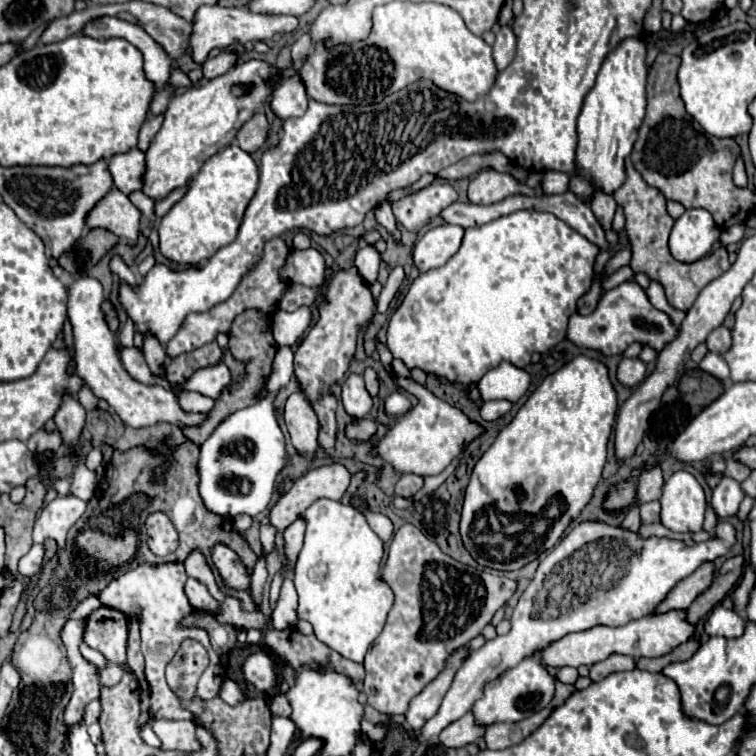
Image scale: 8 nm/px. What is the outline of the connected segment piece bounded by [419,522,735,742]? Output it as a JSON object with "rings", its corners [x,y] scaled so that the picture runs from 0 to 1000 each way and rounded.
{"rings":[[[795,690],[763,693],[713,746],[708,765],[679,807],[679,828],[673,839],[644,847],[604,886],[581,942],[560,960],[554,981],[578,974],[591,958],[620,942],[628,926],[639,918],[639,907],[655,899],[665,886],[679,884],[692,870],[710,868],[724,852],[731,852],[755,836],[771,836],[790,825],[824,828],[861,812],[901,765],[919,757],[927,746],[959,735],[970,720],[972,698],[964,690],[951,690],[935,717],[925,717],[914,725],[901,714],[885,712],[848,714],[840,704]]]}

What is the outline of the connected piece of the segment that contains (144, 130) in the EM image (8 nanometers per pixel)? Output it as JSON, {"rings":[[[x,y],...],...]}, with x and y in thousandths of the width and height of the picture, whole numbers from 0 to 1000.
{"rings":[[[194,153],[194,159],[189,161],[189,167],[187,167],[187,175],[184,175],[184,198],[194,198],[197,196],[197,190],[200,190],[200,185],[202,185],[202,180],[210,175],[210,169],[213,169],[213,161],[216,161],[216,153]]]}

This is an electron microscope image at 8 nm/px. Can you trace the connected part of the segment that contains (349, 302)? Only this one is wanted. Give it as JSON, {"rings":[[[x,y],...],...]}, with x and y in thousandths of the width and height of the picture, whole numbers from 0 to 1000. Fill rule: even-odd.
{"rings":[[[470,354],[464,357],[446,357],[438,360],[433,357],[435,368],[435,384],[433,384],[433,397],[422,407],[422,423],[419,429],[409,437],[403,450],[390,466],[390,500],[396,505],[398,521],[409,529],[419,556],[422,556],[422,590],[430,595],[430,601],[440,603],[443,598],[443,540],[446,540],[446,526],[438,519],[438,511],[443,505],[451,505],[462,479],[470,468],[472,458],[472,439],[478,429],[485,429],[493,415],[496,415],[496,399],[488,386],[488,378],[483,370],[472,362]]]}

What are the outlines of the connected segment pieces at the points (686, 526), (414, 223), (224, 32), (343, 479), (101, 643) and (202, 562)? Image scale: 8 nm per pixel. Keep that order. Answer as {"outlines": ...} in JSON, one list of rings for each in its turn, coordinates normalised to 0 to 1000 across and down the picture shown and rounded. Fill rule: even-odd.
{"outlines":[[[[906,622],[890,624],[877,643],[874,693],[890,704],[925,704],[933,685],[933,651]]],[[[573,241],[570,246],[520,267],[520,283],[528,299],[541,307],[554,307],[573,288],[578,288],[594,270],[604,265],[604,254],[591,241]]],[[[263,8],[258,16],[258,26],[253,29],[253,66],[255,66],[255,79],[258,82],[271,82],[274,71],[282,63],[300,63],[306,58],[324,58],[324,56],[340,56],[340,53],[353,53],[366,42],[388,42],[393,37],[393,24],[390,21],[348,21],[348,19],[335,19],[324,11],[295,11],[295,8]]],[[[435,614],[435,616],[422,616],[417,622],[409,622],[356,675],[358,693],[374,704],[417,661],[422,659],[448,661],[456,653],[462,638],[464,638],[464,627],[451,614]]],[[[134,802],[115,817],[112,852],[128,857],[142,870],[142,884],[131,884],[131,902],[136,907],[152,907],[165,892],[157,878],[165,876],[168,860],[168,815],[152,804]]],[[[258,725],[258,728],[247,735],[247,741],[245,741],[242,746],[245,746],[247,762],[261,765],[263,770],[269,770],[269,772],[276,778],[276,783],[279,783],[287,794],[295,794],[298,786],[295,786],[292,778],[287,775],[287,767],[284,767],[284,762],[282,762],[282,754],[279,754],[279,749],[274,746],[274,741],[271,741],[271,735],[266,733],[263,725]]]]}

